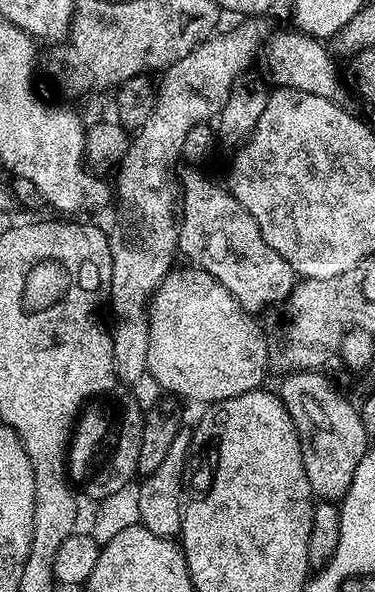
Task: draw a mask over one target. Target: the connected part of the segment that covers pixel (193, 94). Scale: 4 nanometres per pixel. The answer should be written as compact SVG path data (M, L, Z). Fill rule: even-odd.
M239 21L232 31L227 31L222 35L222 33L216 33L211 36L211 38L206 39L205 42L200 43L199 46L193 48L189 54L185 57L181 57L181 61L177 61L172 67L167 68L165 74L162 76L163 84L158 84L157 94L155 97L155 105L151 109L151 116L149 121L145 121L145 125L138 132L139 135L130 140L128 145L128 151L125 153L124 157L117 166L117 173L119 176L116 177L115 183L113 182L113 191L117 196L117 203L119 199L119 224L115 227L115 232L112 230L110 232L109 238L111 240L111 256L113 257L113 277L111 278L111 294L109 296L109 307L115 310L115 315L119 318L119 324L113 327L113 334L111 340L113 341L113 351L115 353L115 373L120 380L123 379L127 383L135 383L138 381L142 375L146 376L148 374L147 369L147 354L149 353L149 311L148 307L151 302L151 297L154 295L159 284L162 283L163 279L166 277L167 272L172 270L173 263L171 263L171 258L177 255L179 251L179 225L181 222L180 211L181 211L181 187L177 182L177 171L175 175L175 162L180 162L183 146L185 145L187 134L195 127L202 127L208 121L206 119L211 119L216 114L217 116L222 112L223 107L226 102L229 101L230 90L233 89L234 81L240 74L246 72L251 62L255 59L255 54L260 54L261 48L265 43L265 35L263 39L263 31L258 27L258 22L255 21Z

